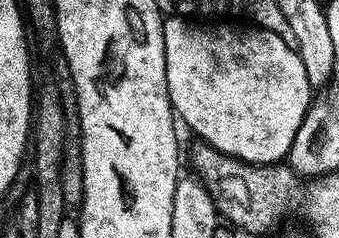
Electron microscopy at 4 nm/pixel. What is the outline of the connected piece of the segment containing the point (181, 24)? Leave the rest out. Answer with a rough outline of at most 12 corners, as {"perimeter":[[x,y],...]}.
{"perimeter":[[164,18],[175,117],[283,163],[314,88],[259,27]]}

